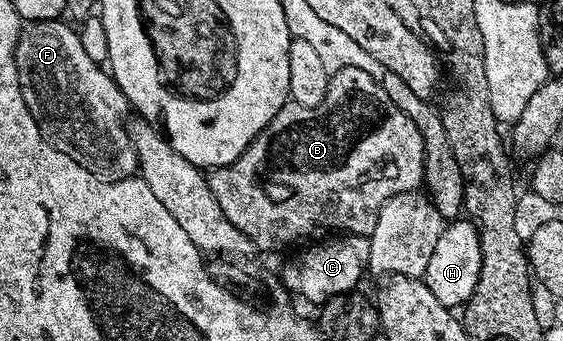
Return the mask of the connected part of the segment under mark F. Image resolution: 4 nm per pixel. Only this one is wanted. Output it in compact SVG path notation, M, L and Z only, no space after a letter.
M51 18L21 25L16 45L16 82L20 85L22 100L26 100L26 108L34 116L44 137L58 148L58 152L70 156L70 160L86 168L86 172L97 174L105 180L133 177L138 167L126 125L130 114L128 97L118 88L111 73L103 65L90 60L82 48L79 33L75 29L71 30L67 24L67 21Z

